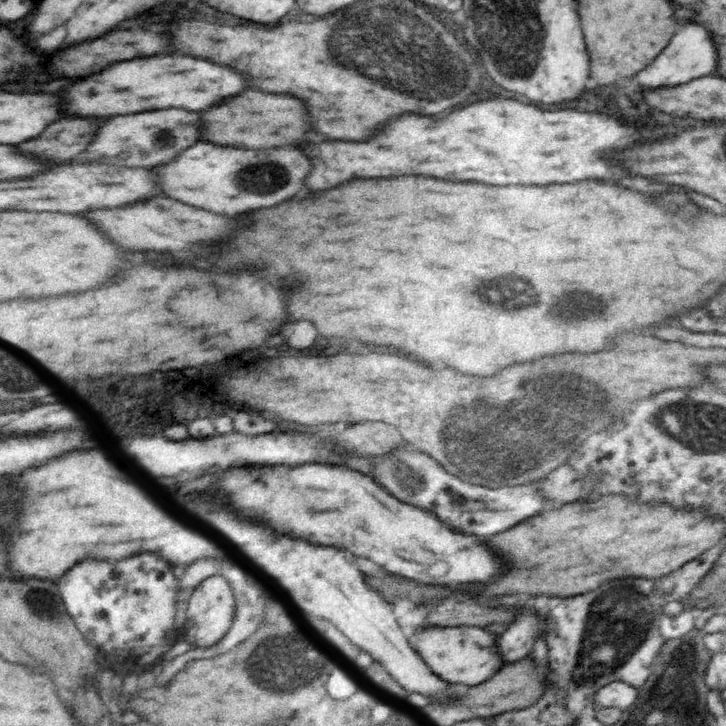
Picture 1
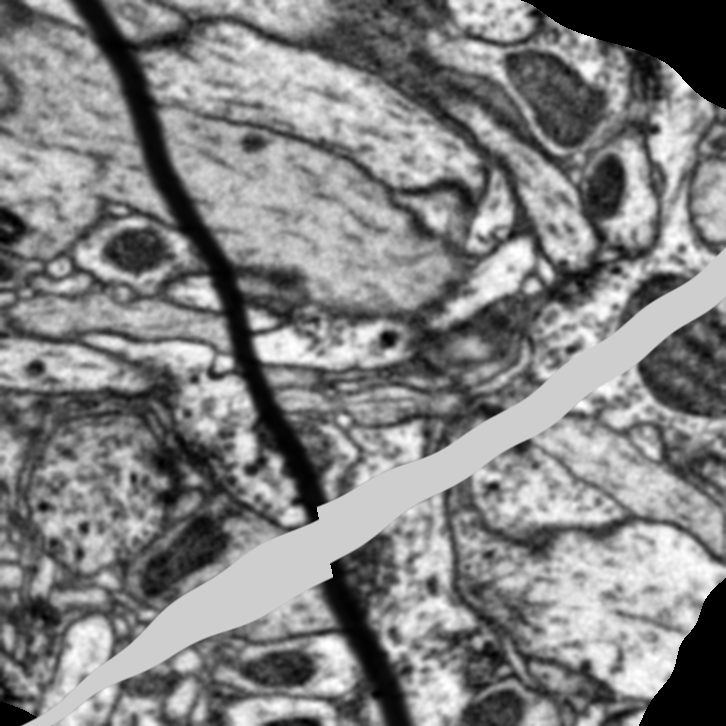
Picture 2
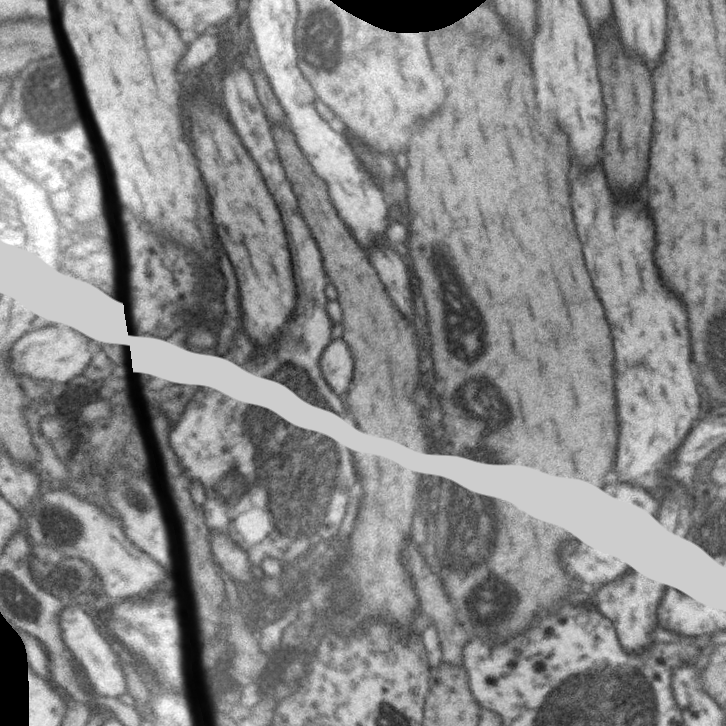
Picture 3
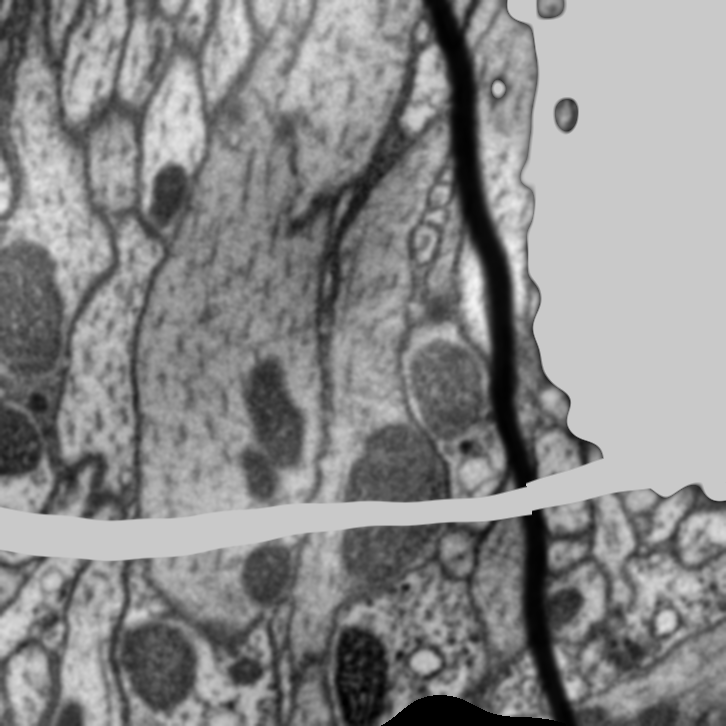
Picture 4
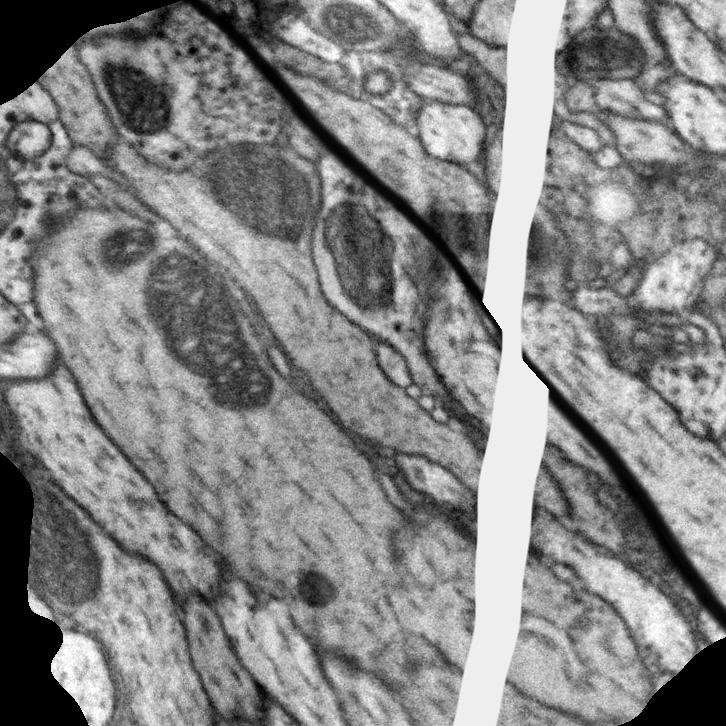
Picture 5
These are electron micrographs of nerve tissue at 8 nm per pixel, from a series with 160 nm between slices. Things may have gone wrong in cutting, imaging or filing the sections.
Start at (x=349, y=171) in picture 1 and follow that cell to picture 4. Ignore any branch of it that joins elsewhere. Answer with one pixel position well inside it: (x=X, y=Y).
(x=95, y=417)

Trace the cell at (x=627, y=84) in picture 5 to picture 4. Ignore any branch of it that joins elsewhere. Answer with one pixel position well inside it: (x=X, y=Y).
(x=676, y=502)

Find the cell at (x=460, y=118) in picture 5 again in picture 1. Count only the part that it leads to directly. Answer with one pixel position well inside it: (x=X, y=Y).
(x=469, y=654)

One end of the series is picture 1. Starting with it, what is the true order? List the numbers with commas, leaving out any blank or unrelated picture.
1, 4, 5, 3, 2

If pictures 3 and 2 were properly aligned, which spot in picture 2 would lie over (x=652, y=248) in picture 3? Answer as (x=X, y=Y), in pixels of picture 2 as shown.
(x=308, y=72)

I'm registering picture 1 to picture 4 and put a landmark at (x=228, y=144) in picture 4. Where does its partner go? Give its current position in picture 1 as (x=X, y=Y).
(x=181, y=226)

